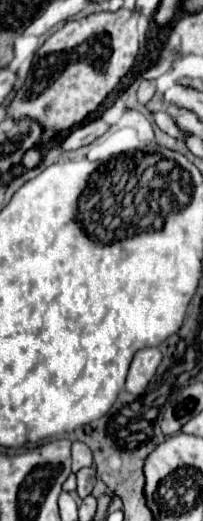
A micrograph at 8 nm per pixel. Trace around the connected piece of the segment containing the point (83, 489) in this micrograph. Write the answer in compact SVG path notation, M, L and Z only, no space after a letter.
M86 467L86 469L80 469L76 473L76 479L78 479L78 497L84 499L92 493L94 485L96 485L96 469L94 467Z

